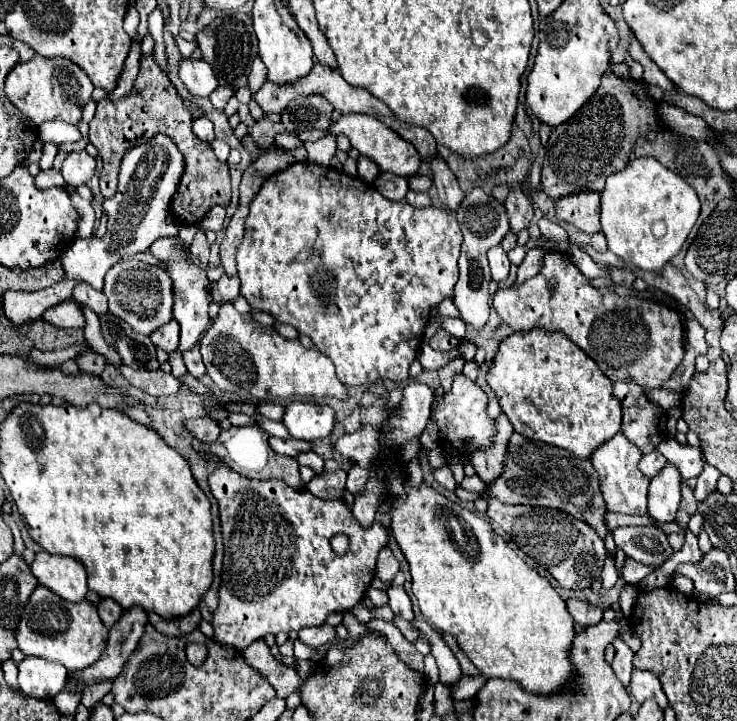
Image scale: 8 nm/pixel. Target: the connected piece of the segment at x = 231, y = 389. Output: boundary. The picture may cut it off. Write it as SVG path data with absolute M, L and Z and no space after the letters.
M223 303L219 307L219 315L199 345L207 375L225 393L253 397L259 401L297 395L335 399L347 397L347 389L343 383L339 383L335 367L327 355L315 349L305 349L297 339L285 339L275 329L261 327L251 315L237 313L231 303Z

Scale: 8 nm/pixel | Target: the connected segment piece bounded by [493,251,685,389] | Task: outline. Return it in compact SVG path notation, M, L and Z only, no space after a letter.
M547 251L543 259L541 271L527 279L521 285L511 285L507 289L499 289L493 295L493 307L501 315L501 319L513 327L513 331L529 331L535 327L547 331L563 331L577 347L581 347L599 369L615 383L615 381L633 381L643 389L661 389L681 363L685 355L683 347L683 323L679 313L659 301L639 299L639 297L619 297L611 291L603 291L593 287L589 279L575 267L571 257L563 251Z

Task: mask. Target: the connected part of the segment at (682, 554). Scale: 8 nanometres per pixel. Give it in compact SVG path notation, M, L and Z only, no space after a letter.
M687 527L685 529L685 545L681 547L681 551L675 553L673 561L679 565L679 563L697 563L699 559L703 557L701 549L697 547L697 537L691 533L691 529Z

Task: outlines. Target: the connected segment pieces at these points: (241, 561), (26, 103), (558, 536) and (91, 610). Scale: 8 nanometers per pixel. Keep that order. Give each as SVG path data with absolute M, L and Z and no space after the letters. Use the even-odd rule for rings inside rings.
M229 467L215 469L209 475L209 487L219 505L225 549L219 605L211 621L215 629L213 639L217 643L243 651L267 633L275 635L279 631L289 633L305 627L319 627L325 623L327 615L349 611L363 601L375 577L377 553L387 545L387 531L379 521L375 521L369 529L363 529L343 501L323 501L307 489L297 491L289 487L281 479L247 479ZM339 533L349 537L349 549L343 555L335 553L331 547L331 539Z
M35 55L27 63L17 63L5 79L5 93L9 101L27 115L35 125L41 125L49 119L59 119L71 125L77 125L81 119L81 109L87 105L93 93L91 79L85 75L81 67L71 63L69 59L49 59Z
M481 495L489 501L487 515L511 537L511 541L535 563L547 569L563 589L587 589L593 579L601 577L605 561L605 545L597 531L571 515L555 509L529 507L529 505L505 505L493 497Z
M43 585L33 591L17 629L19 649L25 655L61 663L67 667L67 671L81 671L85 667L91 667L107 647L107 635L107 627L99 619L97 607L89 599L69 603Z

